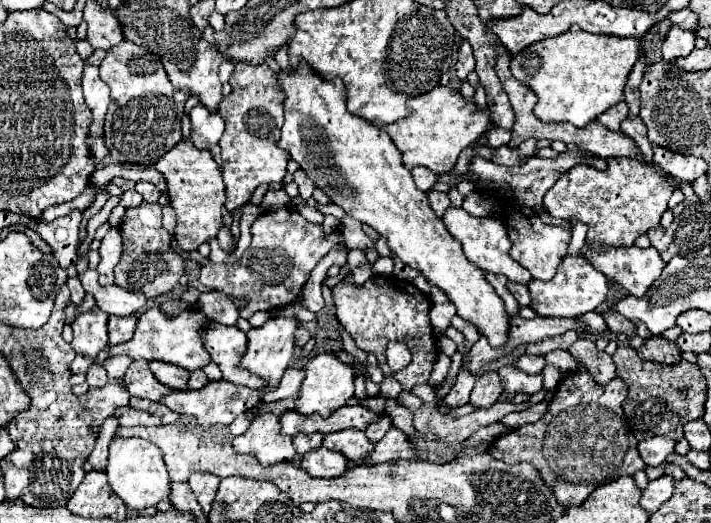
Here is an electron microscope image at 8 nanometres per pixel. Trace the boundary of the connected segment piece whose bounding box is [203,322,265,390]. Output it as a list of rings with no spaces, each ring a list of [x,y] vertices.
[[[213,322],[209,328],[205,328],[203,340],[211,360],[221,366],[223,378],[227,382],[243,384],[253,390],[259,390],[265,384],[265,380],[241,366],[241,360],[247,352],[247,336],[237,326],[223,326]]]

